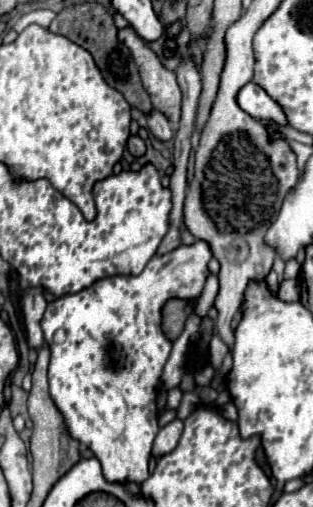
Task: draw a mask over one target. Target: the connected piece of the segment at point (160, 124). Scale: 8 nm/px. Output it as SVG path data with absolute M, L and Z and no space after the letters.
M153 110L153 112L147 116L147 122L149 122L149 130L151 130L151 134L153 134L157 140L165 142L165 140L169 140L169 138L173 136L171 126L169 126L167 118L165 118L161 112Z

